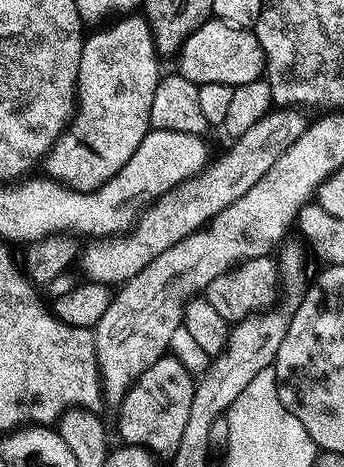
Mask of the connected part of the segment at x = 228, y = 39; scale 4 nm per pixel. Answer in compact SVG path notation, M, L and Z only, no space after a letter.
M211 20L205 22L183 44L177 55L177 73L182 77L204 84L228 84L236 87L240 84L259 81L263 77L266 65L266 54L258 43L253 29L240 26L229 26L227 22Z

